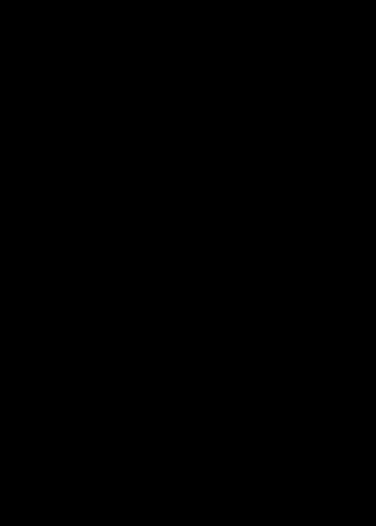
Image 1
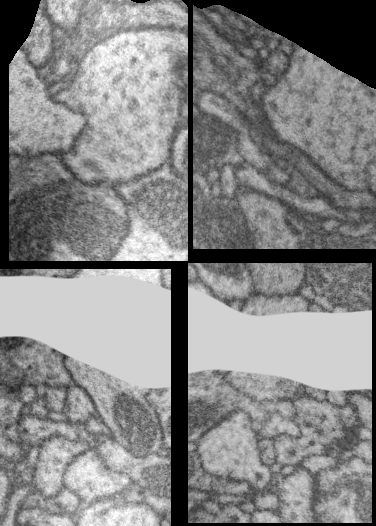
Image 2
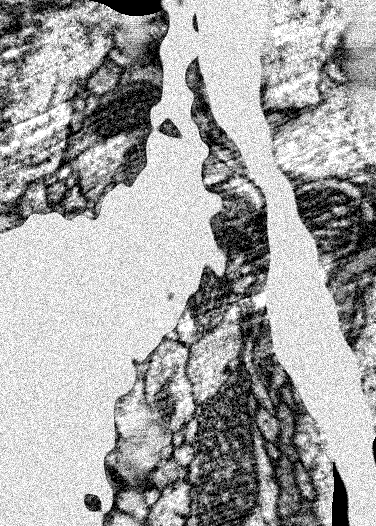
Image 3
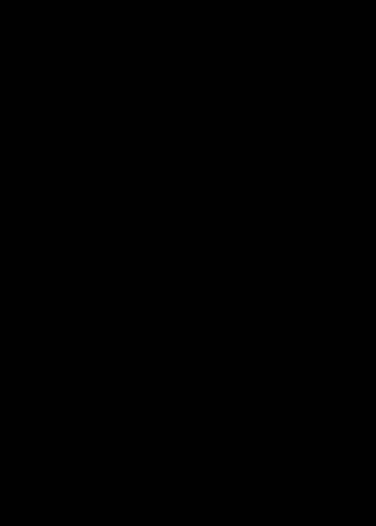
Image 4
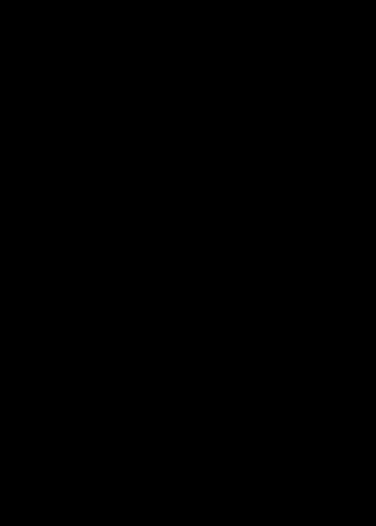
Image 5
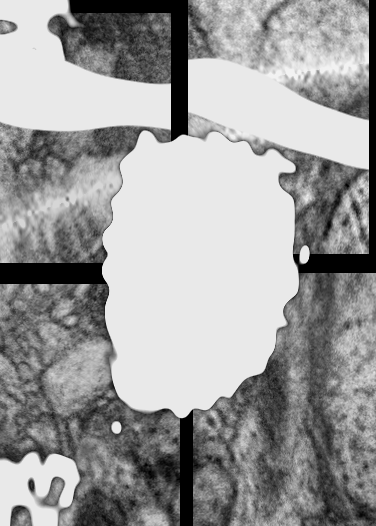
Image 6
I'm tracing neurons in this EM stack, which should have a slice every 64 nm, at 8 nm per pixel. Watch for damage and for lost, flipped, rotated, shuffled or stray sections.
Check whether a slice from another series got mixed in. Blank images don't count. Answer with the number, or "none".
none

